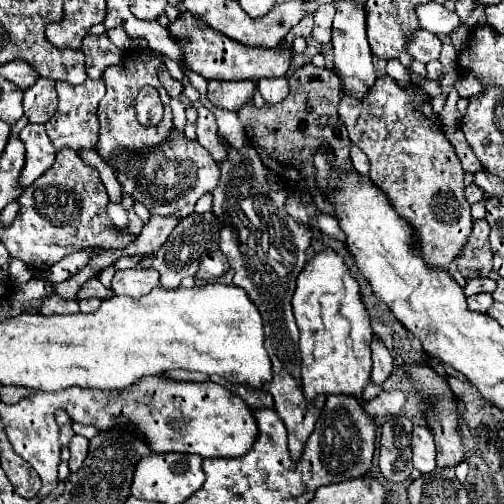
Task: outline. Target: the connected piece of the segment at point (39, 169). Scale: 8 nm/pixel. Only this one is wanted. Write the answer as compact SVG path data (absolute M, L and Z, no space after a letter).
M27 124L21 130L19 138L23 140L23 144L27 148L27 160L19 174L19 186L25 188L33 180L37 180L45 170L49 170L49 166L55 160L55 148L53 148L49 136L45 136L43 124Z

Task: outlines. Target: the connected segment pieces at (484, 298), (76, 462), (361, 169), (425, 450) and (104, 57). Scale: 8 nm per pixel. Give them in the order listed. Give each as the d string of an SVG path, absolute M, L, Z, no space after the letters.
M475 294L475 296L469 296L469 298L467 298L467 308L469 308L471 312L481 312L481 314L485 314L491 304L493 304L491 294Z
M73 436L69 450L71 450L71 460L69 460L69 470L77 472L83 464L83 460L87 458L87 448L89 448L89 440L83 436Z
M353 146L353 152L351 152L351 160L353 160L353 166L355 166L355 170L361 174L361 176L365 176L365 178L369 178L369 160L367 160L367 156L357 148L357 146Z
M413 426L411 448L413 448L413 466L421 474L431 472L435 468L435 442L427 426Z
M107 34L101 36L85 36L83 40L83 54L85 54L85 66L91 80L99 80L105 72L105 68L119 64L123 58L123 50L119 50Z

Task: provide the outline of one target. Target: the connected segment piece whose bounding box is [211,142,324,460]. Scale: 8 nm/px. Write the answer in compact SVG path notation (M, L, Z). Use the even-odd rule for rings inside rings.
M223 142L227 148L227 160L223 160L219 164L221 176L219 176L219 184L215 190L211 190L213 196L213 206L211 212L213 216L221 222L221 232L219 232L219 248L221 252L227 256L229 266L235 270L233 276L233 284L243 288L249 296L249 300L259 308L261 316L263 316L263 328L265 328L265 348L269 352L269 358L273 362L273 378L271 382L265 384L265 390L273 396L275 400L275 412L281 416L281 420L285 422L287 428L287 436L289 436L289 454L293 460L299 460L305 448L307 438L313 432L313 426L319 418L319 410L324 403L319 402L317 397L314 402L307 402L303 392L301 392L301 356L299 356L299 348L297 348L297 324L293 318L293 310L291 310L291 296L295 292L295 280L299 276L299 272L303 270L305 262L307 262L307 248L311 244L311 226L309 224L301 224L297 222L293 216L287 214L285 210L285 202L287 202L287 192L285 190L273 190L269 180L267 180L267 168L261 162L255 146L251 146L249 142L245 142L245 146L241 150L231 148L227 142Z

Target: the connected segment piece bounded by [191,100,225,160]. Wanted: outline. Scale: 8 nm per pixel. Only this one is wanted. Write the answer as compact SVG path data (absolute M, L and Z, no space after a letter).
M199 100L191 104L197 112L197 140L201 146L205 146L215 160L221 160L225 156L225 148L221 148L221 140L217 140L217 122L209 108L205 108Z

